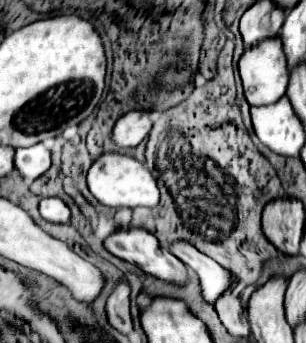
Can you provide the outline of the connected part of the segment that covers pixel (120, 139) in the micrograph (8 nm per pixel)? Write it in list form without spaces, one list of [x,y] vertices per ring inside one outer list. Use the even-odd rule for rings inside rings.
[[[128,112],[116,122],[112,140],[120,148],[134,148],[148,136],[150,128],[150,112]]]

